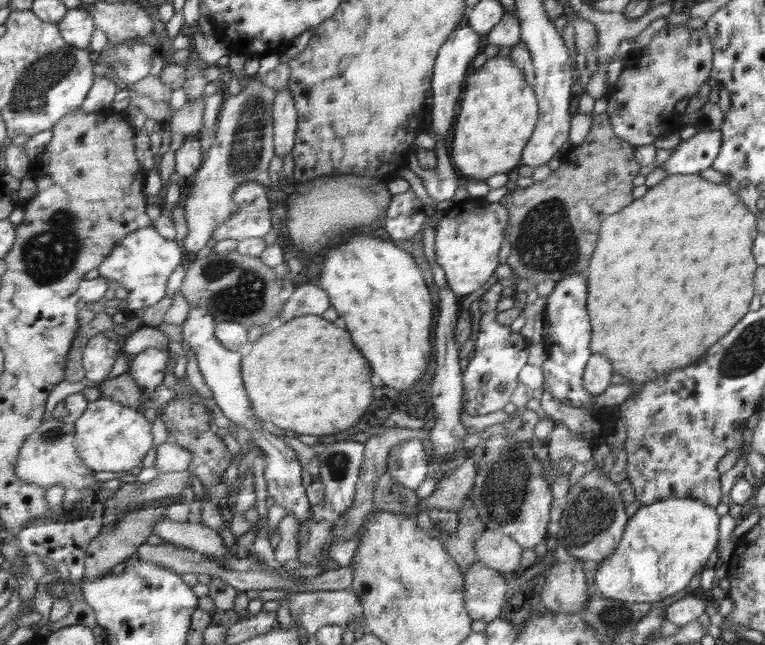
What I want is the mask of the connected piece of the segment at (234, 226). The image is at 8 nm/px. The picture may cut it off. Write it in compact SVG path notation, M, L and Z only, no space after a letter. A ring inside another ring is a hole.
M243 182L234 191L234 202L240 207L234 216L215 232L219 241L233 238L260 238L270 232L270 202L260 182Z

